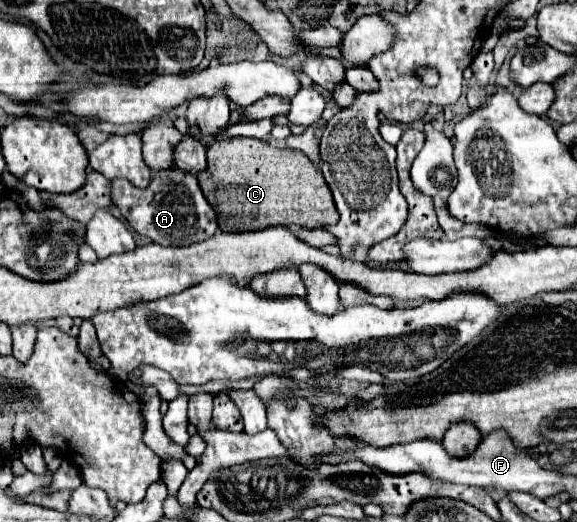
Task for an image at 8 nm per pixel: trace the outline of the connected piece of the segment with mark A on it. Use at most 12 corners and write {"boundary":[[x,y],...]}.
{"boundary":[[153,170],[147,188],[111,180],[133,230],[189,246],[217,230],[197,178]]}

